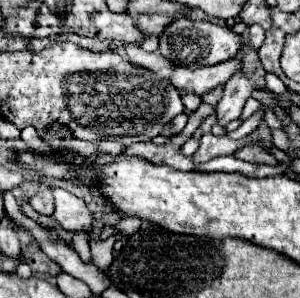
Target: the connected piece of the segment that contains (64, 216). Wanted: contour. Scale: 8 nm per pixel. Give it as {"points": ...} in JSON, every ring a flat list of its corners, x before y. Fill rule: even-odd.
{"points":[[54,188,52,192,54,192,54,200,56,200,56,208,54,208,52,218,58,220,58,224,64,230,84,232,90,240,94,216,86,208,84,200,80,200,78,196,74,196,74,194,70,194,68,190,62,190,62,188]]}

